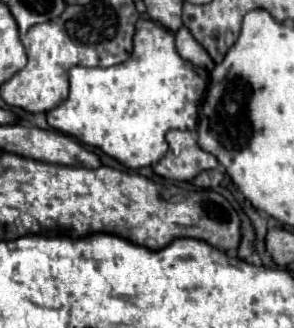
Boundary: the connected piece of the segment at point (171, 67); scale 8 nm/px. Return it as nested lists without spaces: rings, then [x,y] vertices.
[[[140,19],[136,23],[134,53],[128,61],[114,67],[72,67],[70,69],[70,95],[62,105],[48,111],[48,125],[60,133],[66,133],[88,147],[96,147],[106,155],[114,157],[130,169],[140,169],[156,165],[168,151],[164,135],[170,129],[196,129],[198,123],[198,103],[202,89],[208,85],[206,71],[182,61],[174,47],[174,33],[150,19]]]

